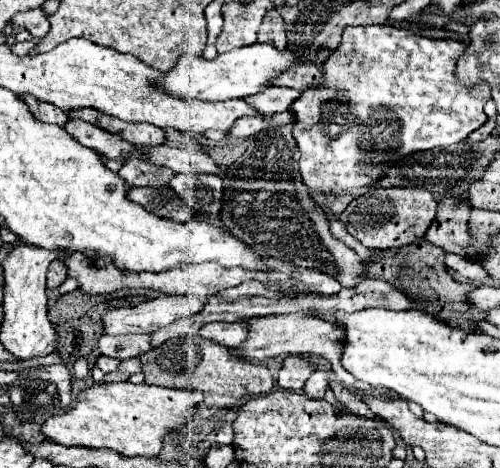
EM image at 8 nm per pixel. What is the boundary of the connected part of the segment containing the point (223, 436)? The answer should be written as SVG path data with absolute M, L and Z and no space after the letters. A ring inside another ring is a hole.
M225 423L216 434L216 442L218 444L230 444L234 441L234 430L232 425Z

